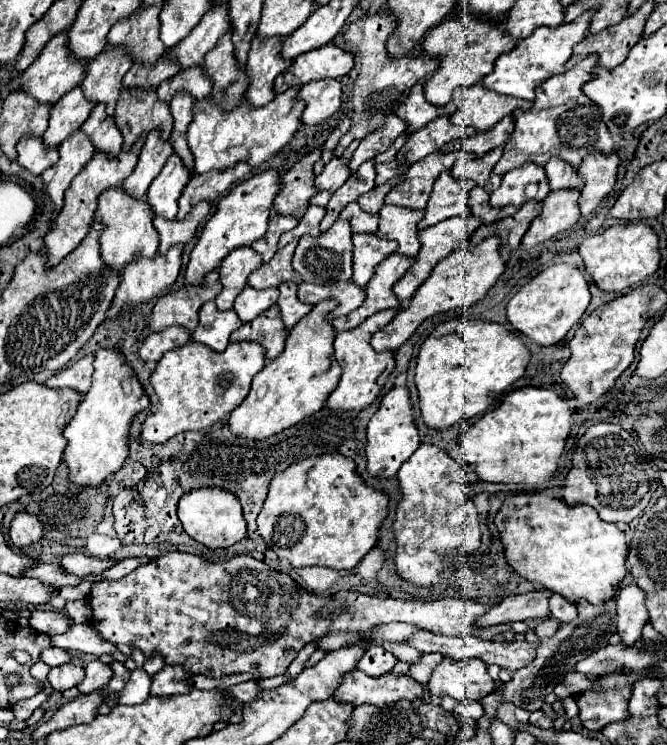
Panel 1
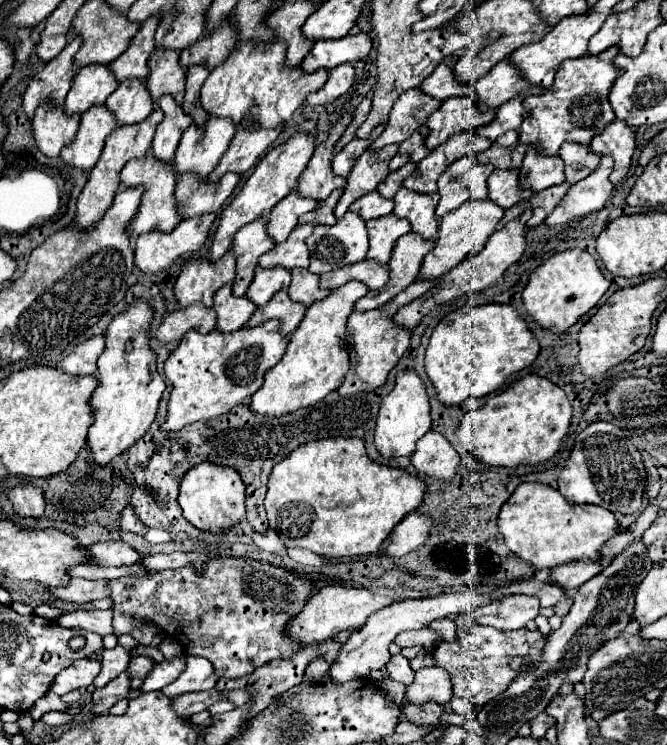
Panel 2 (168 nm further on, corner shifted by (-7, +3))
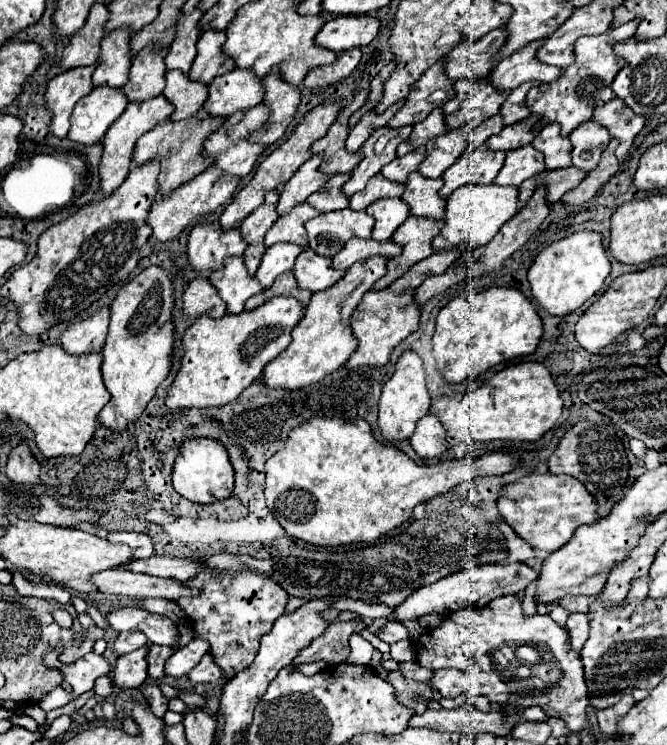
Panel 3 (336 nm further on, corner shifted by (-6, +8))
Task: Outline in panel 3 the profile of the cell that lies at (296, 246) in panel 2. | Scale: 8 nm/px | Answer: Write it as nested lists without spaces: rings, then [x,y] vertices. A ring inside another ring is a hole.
[[[307,202],[297,204],[295,208],[291,208],[291,212],[277,218],[275,226],[271,226],[271,230],[265,236],[265,246],[273,246],[277,242],[293,242],[293,244],[307,246],[305,222],[315,218],[317,214],[319,212],[311,208]]]

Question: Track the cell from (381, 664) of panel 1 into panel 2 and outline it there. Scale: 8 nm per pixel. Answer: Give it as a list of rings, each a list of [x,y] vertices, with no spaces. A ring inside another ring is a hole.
[[[392,655],[390,661],[386,663],[386,671],[388,671],[390,679],[400,681],[404,685],[408,685],[414,677],[414,671],[412,671],[412,667],[404,655]]]

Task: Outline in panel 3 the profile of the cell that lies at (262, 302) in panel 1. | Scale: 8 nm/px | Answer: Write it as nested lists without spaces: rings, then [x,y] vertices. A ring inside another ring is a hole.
[[[275,244],[271,248],[267,248],[263,260],[261,260],[261,266],[257,270],[257,280],[261,282],[263,288],[269,288],[275,278],[287,270],[293,268],[295,264],[295,258],[303,252],[303,248],[299,248],[299,244]]]

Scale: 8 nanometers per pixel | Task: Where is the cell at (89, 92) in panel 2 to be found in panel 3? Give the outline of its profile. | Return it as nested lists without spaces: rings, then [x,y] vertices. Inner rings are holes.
[[[117,28],[109,32],[101,42],[99,64],[93,72],[93,86],[107,84],[113,88],[121,88],[129,80],[131,68],[131,32],[127,28]]]

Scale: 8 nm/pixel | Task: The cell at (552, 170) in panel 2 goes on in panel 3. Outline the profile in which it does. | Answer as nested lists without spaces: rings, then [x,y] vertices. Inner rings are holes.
[[[547,124],[531,144],[545,154],[547,170],[567,168],[571,164],[571,140],[561,136],[559,124]]]

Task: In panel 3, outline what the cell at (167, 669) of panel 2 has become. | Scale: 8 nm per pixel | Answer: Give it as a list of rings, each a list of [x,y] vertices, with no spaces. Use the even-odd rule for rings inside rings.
[[[191,640],[187,646],[175,650],[175,654],[167,660],[165,664],[165,672],[171,676],[185,676],[191,668],[195,668],[199,664],[199,660],[211,652],[211,646],[207,644],[207,640]]]

